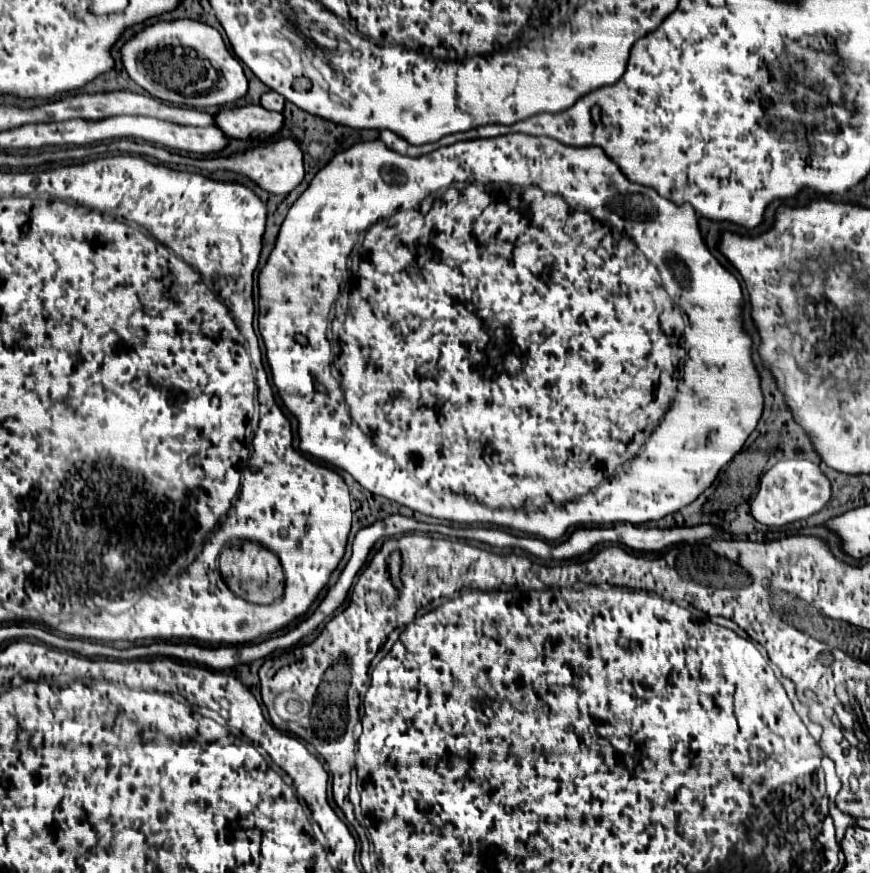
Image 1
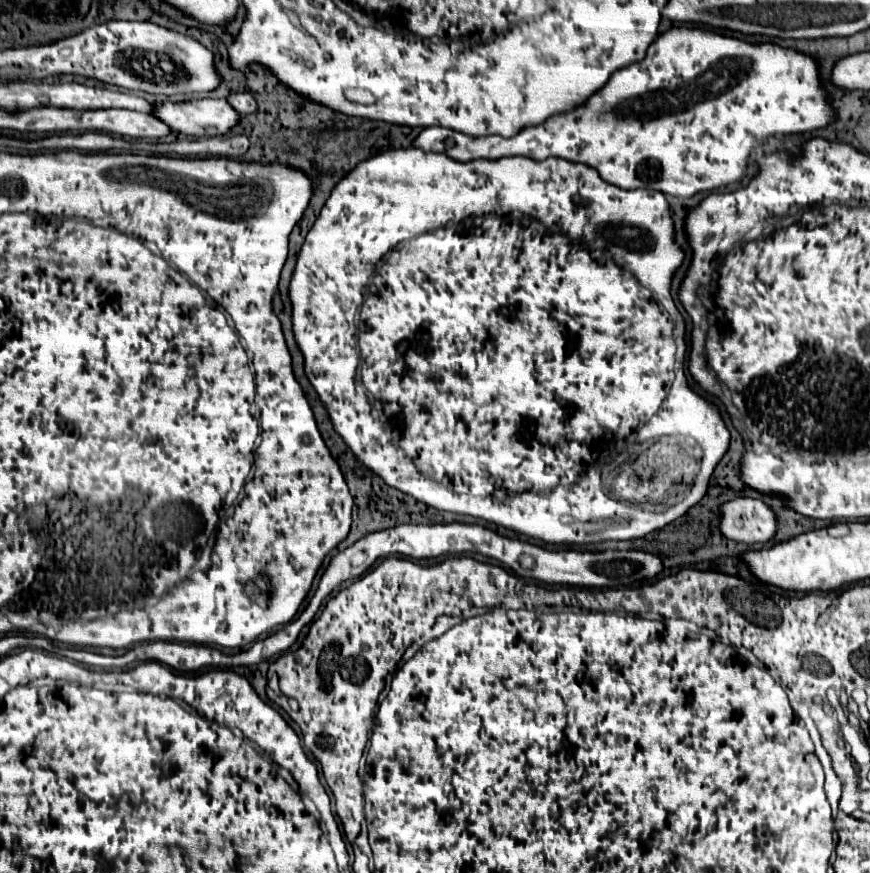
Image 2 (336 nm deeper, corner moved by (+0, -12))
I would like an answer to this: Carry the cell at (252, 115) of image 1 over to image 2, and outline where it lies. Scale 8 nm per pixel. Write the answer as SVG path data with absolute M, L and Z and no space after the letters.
M188 100L188 102L162 102L156 106L156 118L172 130L186 136L222 136L236 122L238 112L226 100Z

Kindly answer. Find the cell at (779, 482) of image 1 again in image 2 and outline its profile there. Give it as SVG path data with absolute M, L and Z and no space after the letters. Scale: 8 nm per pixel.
M736 498L718 506L720 532L744 544L766 544L776 534L776 518L772 510L754 498Z

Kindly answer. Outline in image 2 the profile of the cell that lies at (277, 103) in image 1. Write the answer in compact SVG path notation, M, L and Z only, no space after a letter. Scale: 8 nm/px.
M242 92L242 94L230 94L228 102L232 108L236 108L238 114L252 114L256 110L256 100L250 92Z

